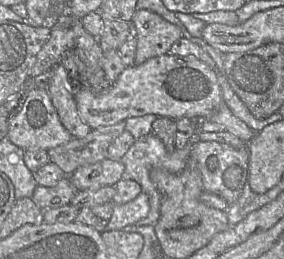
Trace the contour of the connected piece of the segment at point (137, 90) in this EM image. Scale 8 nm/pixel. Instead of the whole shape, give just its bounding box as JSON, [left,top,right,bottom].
[72,54,256,143]

